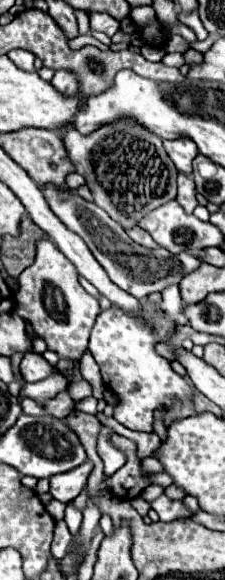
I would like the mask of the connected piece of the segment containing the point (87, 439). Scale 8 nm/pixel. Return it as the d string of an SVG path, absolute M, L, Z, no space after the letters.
M73 410L69 416L67 416L67 426L79 436L85 452L87 452L87 458L91 460L91 464L95 466L91 476L89 476L89 484L87 484L87 490L95 494L95 488L97 488L97 476L101 478L103 476L103 466L101 466L101 458L95 450L95 442L97 442L97 432L101 430L101 422L91 416L91 414L85 414L85 412L79 412L79 410Z

